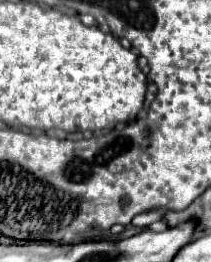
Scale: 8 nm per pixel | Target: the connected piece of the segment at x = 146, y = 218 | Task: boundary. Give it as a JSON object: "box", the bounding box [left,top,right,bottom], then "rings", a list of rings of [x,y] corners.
{"box":[132,210,162,228],"rings":[[[150,210],[150,212],[142,212],[142,214],[138,214],[134,220],[132,220],[132,224],[136,226],[136,228],[146,228],[146,226],[150,226],[152,222],[156,222],[156,220],[162,220],[162,210]]]}

